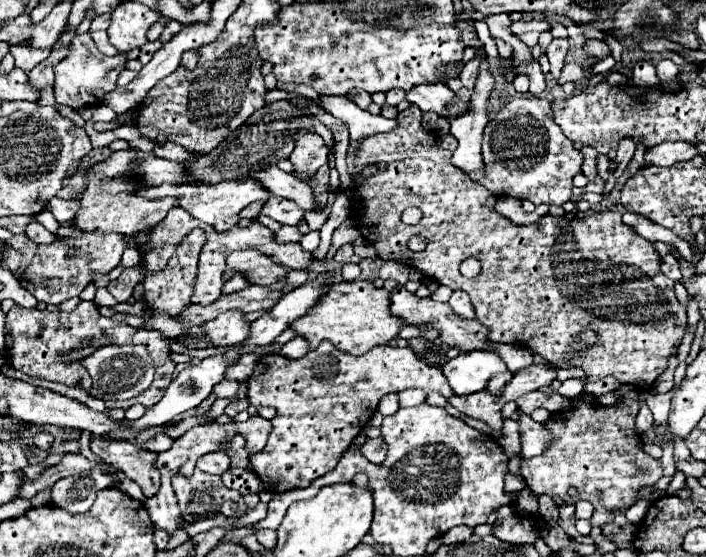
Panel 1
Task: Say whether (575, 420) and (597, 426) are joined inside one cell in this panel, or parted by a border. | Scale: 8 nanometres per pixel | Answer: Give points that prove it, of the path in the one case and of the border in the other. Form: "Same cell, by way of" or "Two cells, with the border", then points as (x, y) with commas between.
Same cell, by way of (586, 418)

